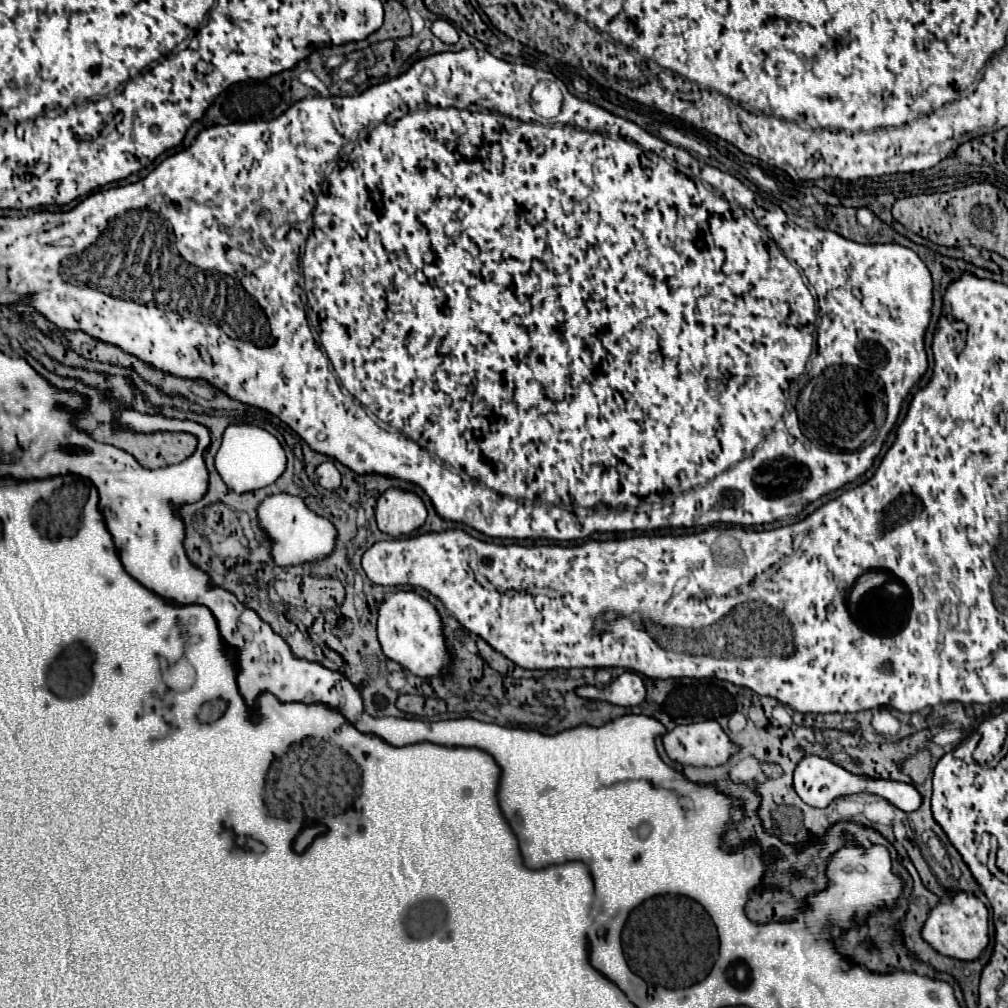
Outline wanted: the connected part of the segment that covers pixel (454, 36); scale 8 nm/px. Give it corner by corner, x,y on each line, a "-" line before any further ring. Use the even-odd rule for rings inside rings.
444,18
434,20
432,32
434,32
434,36
438,36
438,38
440,38
442,42
446,42
446,44
456,44
456,42
458,42
458,32
456,32
456,28
452,26
452,22
448,22
448,20
444,20

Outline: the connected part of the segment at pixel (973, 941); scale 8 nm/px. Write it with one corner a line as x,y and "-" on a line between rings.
954,892
954,896
944,902
940,900
930,912
924,922
924,930
920,930
924,942
928,942
938,954
944,954
954,960
972,962
982,956
986,950
990,936
988,936
988,908
974,896
966,892

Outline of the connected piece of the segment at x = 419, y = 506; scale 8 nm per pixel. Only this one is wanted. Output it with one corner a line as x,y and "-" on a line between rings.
388,488
376,502
376,524
386,534
410,534
426,520
426,508
416,492

